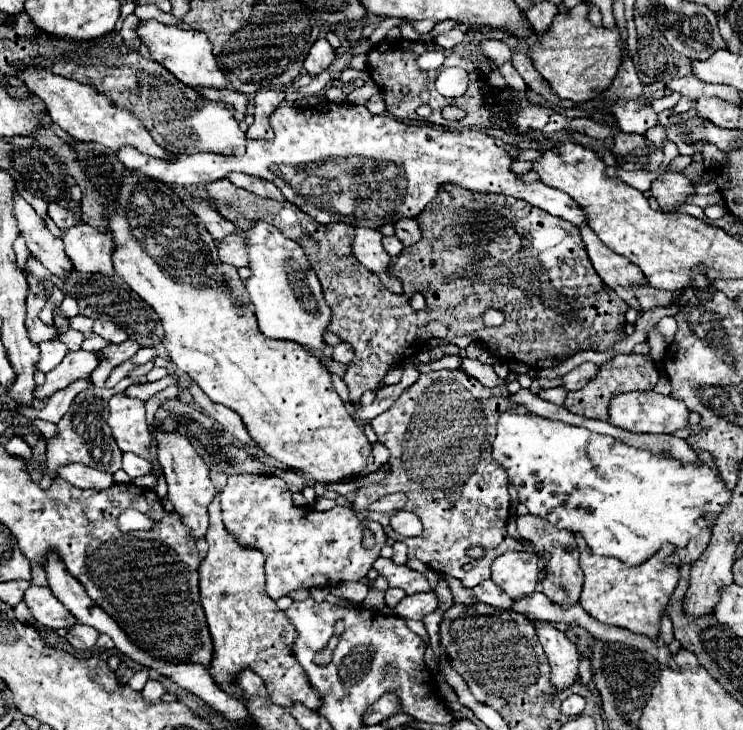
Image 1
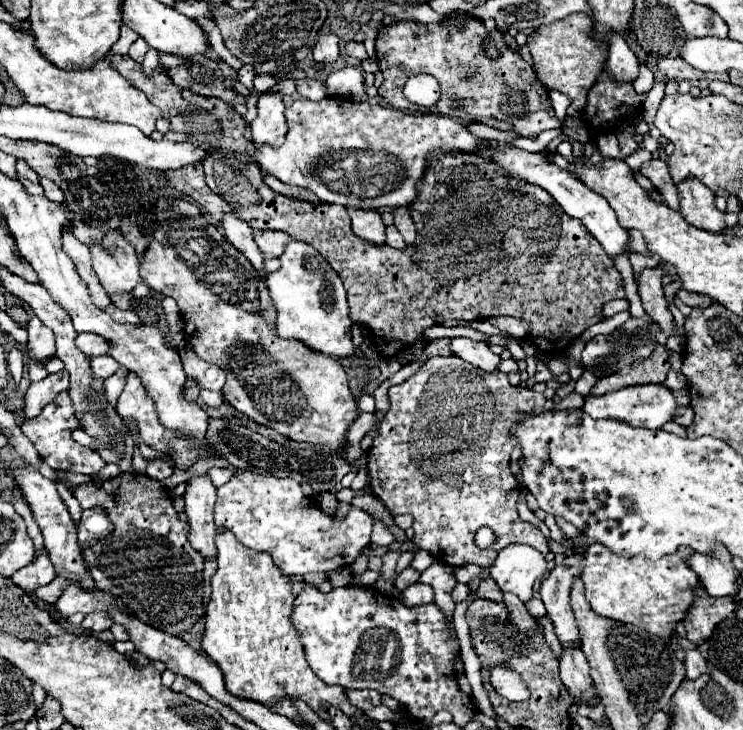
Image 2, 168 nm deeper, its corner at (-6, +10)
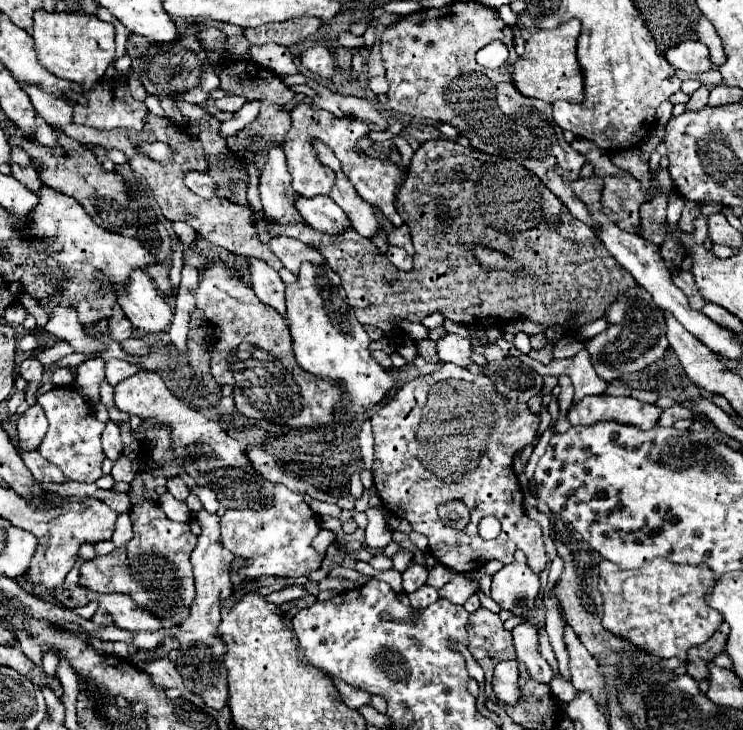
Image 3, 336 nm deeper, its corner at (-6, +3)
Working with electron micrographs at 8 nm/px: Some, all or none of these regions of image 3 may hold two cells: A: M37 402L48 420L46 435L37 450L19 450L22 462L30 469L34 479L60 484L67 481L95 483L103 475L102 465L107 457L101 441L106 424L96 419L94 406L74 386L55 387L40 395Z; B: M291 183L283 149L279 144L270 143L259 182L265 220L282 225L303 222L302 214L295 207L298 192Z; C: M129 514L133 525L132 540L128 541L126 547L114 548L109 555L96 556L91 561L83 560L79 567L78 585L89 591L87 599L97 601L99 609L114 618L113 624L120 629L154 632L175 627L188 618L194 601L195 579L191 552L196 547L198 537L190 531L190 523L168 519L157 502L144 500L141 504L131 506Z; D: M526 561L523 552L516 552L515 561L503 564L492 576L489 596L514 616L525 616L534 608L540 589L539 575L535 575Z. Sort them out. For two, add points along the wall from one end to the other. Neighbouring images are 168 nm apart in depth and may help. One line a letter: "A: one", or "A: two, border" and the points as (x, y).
A: two, border (36, 450), (48, 461), (55, 464), (69, 480)
B: one
C: two, border (89, 592), (124, 592), (143, 609), (159, 617), (170, 618), (177, 624)
D: one

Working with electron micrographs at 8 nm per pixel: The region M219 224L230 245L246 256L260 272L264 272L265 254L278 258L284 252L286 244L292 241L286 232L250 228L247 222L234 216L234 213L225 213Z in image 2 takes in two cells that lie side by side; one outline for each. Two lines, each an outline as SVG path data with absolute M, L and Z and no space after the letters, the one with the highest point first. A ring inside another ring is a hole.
M225 213L219 224L230 245L246 256L246 259L252 263L256 270L264 272L263 264L265 264L265 259L263 252L254 243L253 228L250 228L244 220L234 216L234 213Z
M253 229L252 237L259 250L263 252L263 255L271 254L276 258L282 255L286 244L292 241L289 234L278 230Z

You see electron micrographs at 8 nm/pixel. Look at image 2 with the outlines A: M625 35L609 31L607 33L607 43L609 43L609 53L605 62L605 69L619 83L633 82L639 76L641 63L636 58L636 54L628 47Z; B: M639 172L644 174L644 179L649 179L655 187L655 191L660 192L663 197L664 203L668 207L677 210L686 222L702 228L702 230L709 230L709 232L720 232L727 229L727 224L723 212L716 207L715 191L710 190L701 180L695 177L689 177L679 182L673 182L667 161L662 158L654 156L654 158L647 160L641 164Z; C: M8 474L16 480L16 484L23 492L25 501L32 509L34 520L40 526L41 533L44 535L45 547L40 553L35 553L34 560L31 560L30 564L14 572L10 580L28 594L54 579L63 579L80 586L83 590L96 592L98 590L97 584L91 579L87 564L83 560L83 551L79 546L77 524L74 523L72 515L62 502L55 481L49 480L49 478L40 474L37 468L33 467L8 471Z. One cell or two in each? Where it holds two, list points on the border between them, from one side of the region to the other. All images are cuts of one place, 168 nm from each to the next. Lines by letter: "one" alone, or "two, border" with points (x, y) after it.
A: one
B: two, border (675, 182), (677, 196), (678, 210)
C: two, border (45, 549), (51, 564), (57, 578)

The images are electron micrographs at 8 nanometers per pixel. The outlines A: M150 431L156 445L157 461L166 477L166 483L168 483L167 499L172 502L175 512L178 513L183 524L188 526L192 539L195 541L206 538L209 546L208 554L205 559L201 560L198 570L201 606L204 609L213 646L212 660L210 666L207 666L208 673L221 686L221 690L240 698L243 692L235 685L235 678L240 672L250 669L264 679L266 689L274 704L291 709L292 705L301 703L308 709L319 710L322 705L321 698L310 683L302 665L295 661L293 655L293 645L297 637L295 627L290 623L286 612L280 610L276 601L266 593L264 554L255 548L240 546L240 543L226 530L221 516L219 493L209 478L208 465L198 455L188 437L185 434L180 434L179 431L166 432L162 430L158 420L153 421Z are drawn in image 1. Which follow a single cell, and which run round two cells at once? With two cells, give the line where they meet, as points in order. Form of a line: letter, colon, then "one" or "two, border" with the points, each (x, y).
A: two, border (217, 492), (207, 507), (208, 527), (205, 537)

